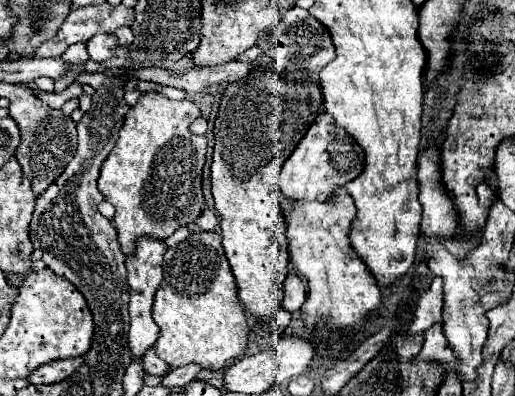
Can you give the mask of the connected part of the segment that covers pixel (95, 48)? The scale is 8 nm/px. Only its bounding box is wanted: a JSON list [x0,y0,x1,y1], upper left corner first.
[86,33,118,63]

